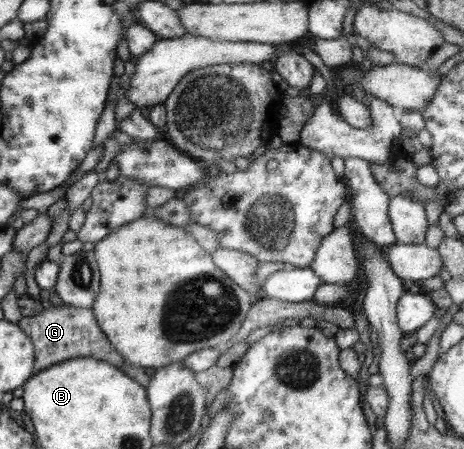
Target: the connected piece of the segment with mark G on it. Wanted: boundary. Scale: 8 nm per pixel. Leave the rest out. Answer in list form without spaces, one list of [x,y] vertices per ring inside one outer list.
[[[65,304],[61,307],[52,305],[49,309],[44,309],[42,313],[32,315],[32,317],[22,317],[18,325],[28,332],[34,345],[36,345],[36,355],[34,357],[35,374],[53,364],[65,362],[67,359],[84,357],[96,358],[110,363],[110,365],[118,367],[120,371],[126,371],[126,375],[129,375],[144,387],[149,382],[150,377],[145,368],[126,363],[122,359],[122,355],[118,355],[118,351],[112,347],[112,343],[100,331],[100,327],[98,327],[98,323],[96,323],[96,319],[94,319],[90,309],[71,307]]]

